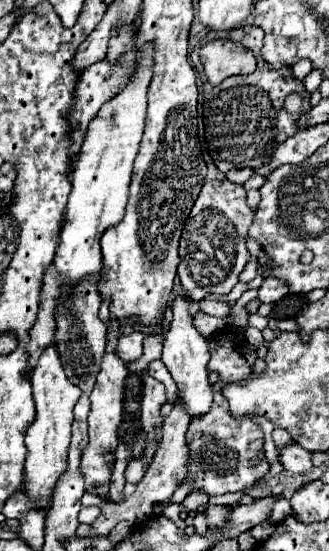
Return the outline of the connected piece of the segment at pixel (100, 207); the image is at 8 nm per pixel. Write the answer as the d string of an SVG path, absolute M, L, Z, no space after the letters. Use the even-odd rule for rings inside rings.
M150 44L140 52L130 80L122 86L122 90L110 98L98 114L90 120L88 132L82 144L82 150L76 158L74 172L70 176L72 192L66 206L66 222L60 230L60 240L54 256L54 266L62 276L62 292L58 296L58 306L64 304L64 296L68 294L68 282L78 280L88 274L102 272L102 250L100 238L106 228L116 226L128 202L128 184L132 176L132 164L138 154L138 146L144 134L144 120L146 120L146 94L152 80L152 66L154 66L154 50Z

